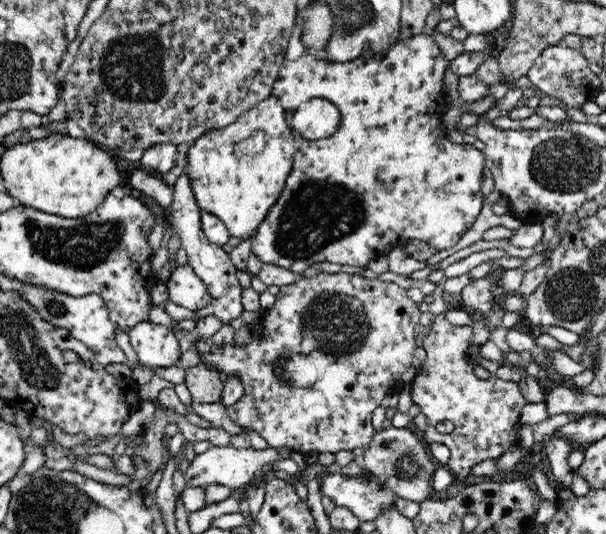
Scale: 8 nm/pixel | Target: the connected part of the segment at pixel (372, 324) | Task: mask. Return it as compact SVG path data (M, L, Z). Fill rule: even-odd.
M346 272L341 273L319 273L316 276L298 278L296 282L279 286L273 290L276 300L273 307L264 313L264 325L253 328L250 342L245 346L238 345L235 341L222 346L215 346L209 339L199 340L194 344L199 359L204 364L212 364L218 372L224 372L229 376L237 376L244 386L244 396L227 407L227 415L243 428L255 430L268 442L270 447L288 447L303 454L312 452L331 452L336 454L340 450L362 451L366 448L374 436L372 427L372 412L380 406L386 394L397 391L403 386L402 374L412 366L412 356L416 350L414 330L420 320L420 309L408 297L407 290L394 282L383 282L377 278L368 279L360 275Z

